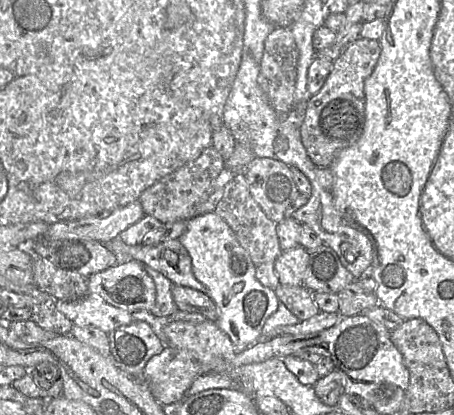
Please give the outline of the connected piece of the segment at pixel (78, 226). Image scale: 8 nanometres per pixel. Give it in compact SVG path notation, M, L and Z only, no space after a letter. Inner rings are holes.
M136 200L108 214L54 223L49 225L45 236L50 239L84 238L108 243L144 215L139 200Z

